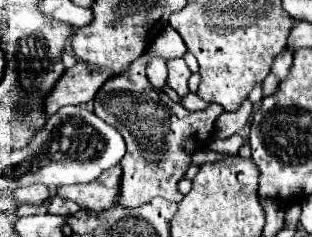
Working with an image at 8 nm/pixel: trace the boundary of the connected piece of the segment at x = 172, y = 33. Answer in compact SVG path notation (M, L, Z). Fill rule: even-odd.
M166 26L150 44L150 54L166 54L166 58L182 58L186 54L186 44L182 36L172 28Z

